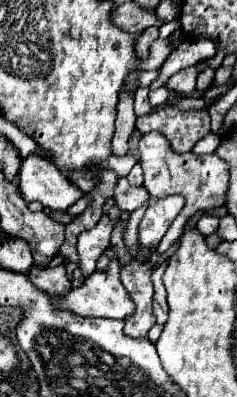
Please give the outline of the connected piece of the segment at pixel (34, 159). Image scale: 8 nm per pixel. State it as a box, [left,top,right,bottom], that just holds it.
[20,155,84,211]

